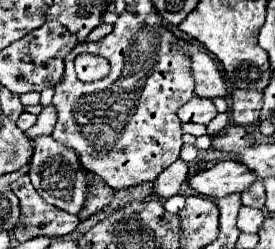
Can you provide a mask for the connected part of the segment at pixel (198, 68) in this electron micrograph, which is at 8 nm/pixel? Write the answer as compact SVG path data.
M188 42L184 50L192 58L192 74L196 80L194 94L198 98L218 98L218 96L226 98L228 96L226 82L222 80L222 74L214 64L214 60L192 42Z

